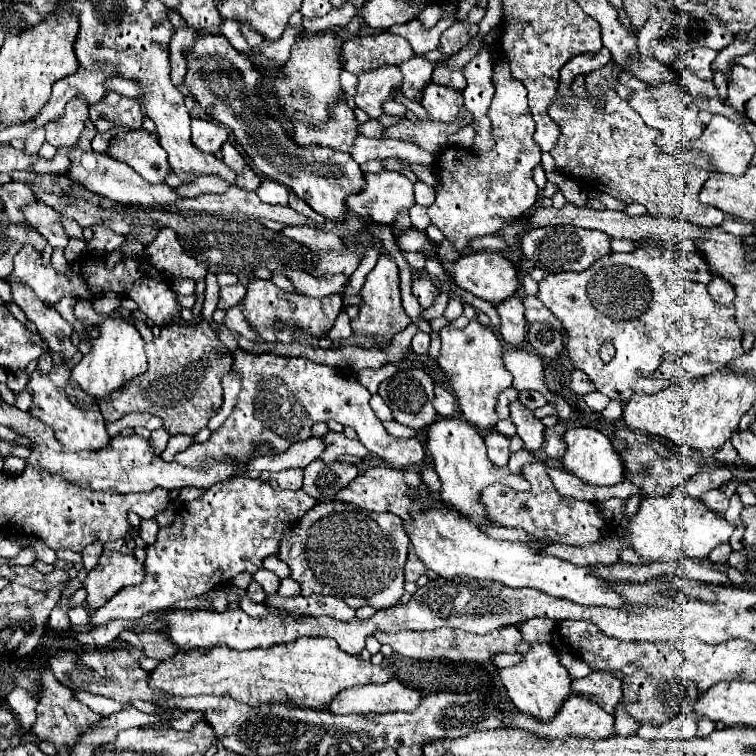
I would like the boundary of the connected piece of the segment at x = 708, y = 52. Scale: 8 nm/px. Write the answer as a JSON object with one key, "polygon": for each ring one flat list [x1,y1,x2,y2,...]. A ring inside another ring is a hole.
{"polygon":[[696,48,696,50,690,50,686,56,682,56,676,68,690,68,702,80,712,80,710,64,714,58,716,58,716,52,712,48]]}

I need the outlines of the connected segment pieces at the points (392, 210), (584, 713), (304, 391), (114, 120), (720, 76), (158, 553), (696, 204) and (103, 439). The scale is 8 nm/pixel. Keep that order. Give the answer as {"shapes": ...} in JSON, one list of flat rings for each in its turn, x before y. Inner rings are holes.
{"shapes":[[[368,172,360,192,346,196,346,208,378,224,392,224,402,208,414,206,414,184,400,172]],[[570,696,564,702,564,708,560,708,560,712,554,716,552,724,540,724,538,720,532,720,532,716,524,716,522,712,504,712,504,718,508,720,506,728,522,728,528,732,534,732,536,736,542,738,554,738,554,736,586,736,586,738,610,738,616,736,614,730,614,716,608,714,598,700,594,698,586,698,586,696]],[[244,350,236,352,234,364,242,372,242,390,232,414,216,432,212,432,208,442,192,444,188,450,176,456,176,462,200,464,200,460,212,456,232,456,234,460,248,462,252,458,252,446,268,442,274,452,284,452,294,442,310,438,310,428,316,422,328,420,336,420,342,426,352,426,358,434,358,440,372,454,390,462,394,468,408,468,424,460,424,446,416,438,400,440,392,438,384,430,382,422,376,418,368,404,370,392,358,380,352,382,344,370,316,364,302,356,290,358,272,352,250,354]],[[108,92,100,102,90,104,90,120,94,122,98,132,106,132,116,124,142,128,144,112,140,100]],[[714,72,713,75,714,79,712,82,720,94,721,102,725,104,725,99,727,97,728,78,722,72]],[[240,476,240,480,226,480,226,484,216,484,216,488,204,490,202,496,184,504,184,508,176,514,170,526,160,528,158,538,152,546,146,546,146,562,144,562,146,576,142,584,122,588,102,608,90,614,88,626,98,628,118,618,138,620,148,612,172,608,178,600,198,598,210,588,228,584,228,580,232,580,240,572,256,574,262,568,262,560,276,552,280,536,288,528,288,524,300,520,300,516,304,516,304,512,308,512,316,502,318,500,308,498,308,494,304,494,302,490,280,492,270,488,270,484,262,482,260,478,250,478,250,476]],[[572,86,568,104,562,104,558,94,548,108,548,116,560,124,558,144,550,152,556,160,556,172,586,186,586,192,598,190,626,204,644,204,648,214,656,218,680,218,702,228,720,226,724,212,702,204,696,190,684,184,682,190,674,192,673,179,678,179,675,158,652,146,652,130,646,128,644,120,628,106,628,102,620,98,614,88,598,86,596,90,600,94,600,106,596,106,588,86,582,88,584,94,576,92]],[[60,366,60,368,54,368,50,374,38,374,38,372,32,372,30,374,30,390,34,392,34,400,32,400,32,406,30,406,30,412,32,416,36,416,38,420,42,420,44,424,48,424,56,438,68,448,68,450,90,450,90,452,96,452,100,448,108,448,110,446,110,434,106,430,106,422,100,414,100,408,96,404,96,400,92,396,88,396,86,392,82,392,80,388,76,388,76,398,80,402,74,404,70,400,70,396,66,394,66,384,70,382,70,370]]]}

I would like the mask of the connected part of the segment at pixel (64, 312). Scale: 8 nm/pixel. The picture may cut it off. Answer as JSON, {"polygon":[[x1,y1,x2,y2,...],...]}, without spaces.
{"polygon":[[70,294,70,296,64,296,54,308,60,312,60,316,66,320,66,322,74,322,74,304,78,302,76,294]]}

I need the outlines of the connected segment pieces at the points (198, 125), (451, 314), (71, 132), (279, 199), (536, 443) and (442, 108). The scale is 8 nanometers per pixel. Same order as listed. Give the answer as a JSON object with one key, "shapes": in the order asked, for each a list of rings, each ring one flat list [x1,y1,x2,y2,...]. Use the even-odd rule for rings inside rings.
{"shapes":[[[192,118,192,142,204,152,218,152,228,140,226,128,216,122]],[[450,298,444,316,446,316,448,320,456,320,458,316,462,316,462,300,460,300,460,298]],[[74,96,64,110,64,116,60,116,54,122,48,122,46,128,46,142,52,146,74,146,78,142,78,136,84,128,84,122,88,120,88,104,82,96]],[[264,180,260,188,256,190,256,194,266,204,286,204,288,202,288,188,284,188,284,184,278,184,274,180]],[[520,400,510,402,510,420,518,428,518,436,524,440,524,450,536,452,544,440,544,424,534,418,532,410,526,408]],[[432,82,424,90,422,106,430,114,432,120,442,120,442,122,452,122,454,116,462,110,462,92,456,92,448,86]]]}

